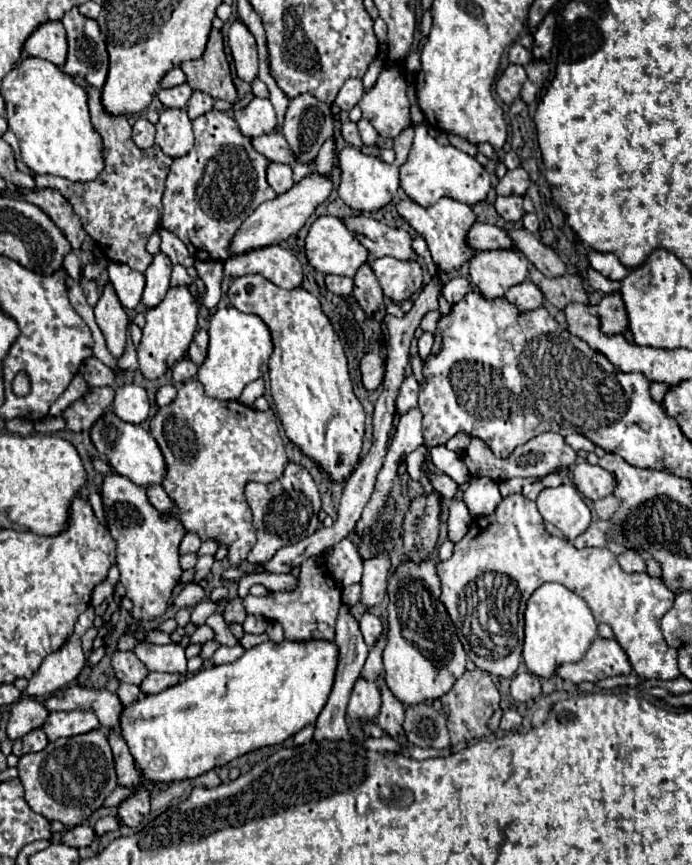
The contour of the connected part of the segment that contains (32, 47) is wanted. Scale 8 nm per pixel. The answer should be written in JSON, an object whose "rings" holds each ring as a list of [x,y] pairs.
{"rings":[[[58,20],[40,24],[24,42],[24,50],[30,56],[38,56],[56,66],[64,66],[66,52],[68,52],[64,26]]]}

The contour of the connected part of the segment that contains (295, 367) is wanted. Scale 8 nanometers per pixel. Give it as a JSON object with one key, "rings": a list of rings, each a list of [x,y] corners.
{"rings":[[[260,274],[232,280],[228,298],[234,308],[260,316],[270,328],[274,342],[274,352],[268,362],[270,388],[286,436],[332,482],[346,482],[360,462],[364,408],[352,390],[344,348],[320,300],[304,288],[282,290]]]}

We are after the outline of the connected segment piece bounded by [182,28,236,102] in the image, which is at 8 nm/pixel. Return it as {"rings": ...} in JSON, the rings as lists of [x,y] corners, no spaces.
{"rings":[[[212,28],[204,56],[200,60],[184,62],[182,70],[188,78],[188,84],[194,90],[206,92],[212,98],[220,98],[226,102],[236,100],[236,88],[232,84],[230,66],[226,62],[224,40],[220,30]]]}

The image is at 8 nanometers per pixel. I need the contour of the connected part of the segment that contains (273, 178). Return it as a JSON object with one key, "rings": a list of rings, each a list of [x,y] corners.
{"rings":[[[268,162],[266,178],[268,178],[268,184],[272,186],[272,190],[274,190],[276,194],[284,194],[288,188],[294,186],[294,180],[292,180],[292,168],[290,168],[288,164]]]}

